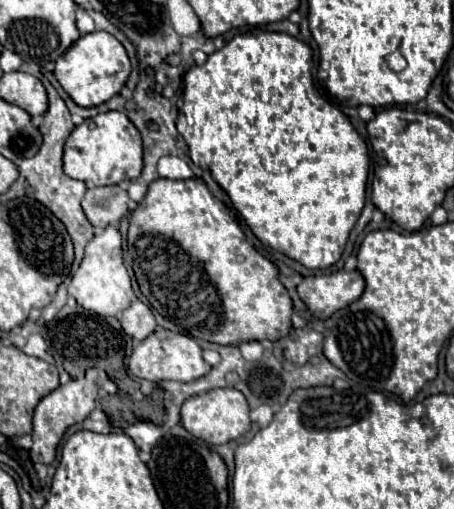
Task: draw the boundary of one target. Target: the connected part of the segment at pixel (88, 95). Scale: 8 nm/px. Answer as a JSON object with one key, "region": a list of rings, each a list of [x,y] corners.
{"region":[[[93,31],[75,41],[75,45],[57,59],[53,75],[79,107],[97,107],[119,93],[129,77],[129,71],[131,63],[123,45],[107,31]]]}

